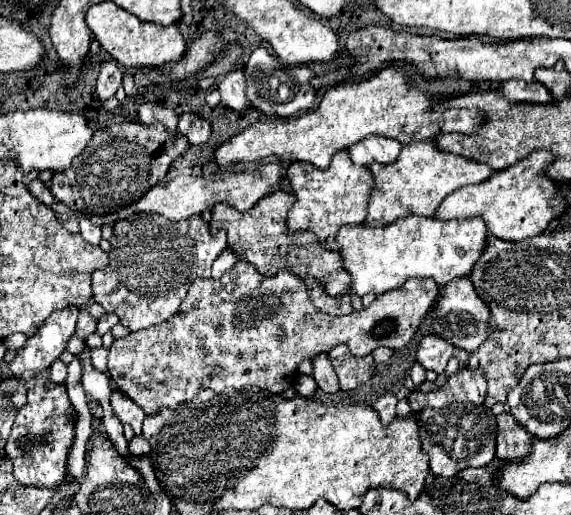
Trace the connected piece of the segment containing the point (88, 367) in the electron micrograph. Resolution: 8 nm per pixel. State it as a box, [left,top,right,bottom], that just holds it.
[78,349,110,401]

